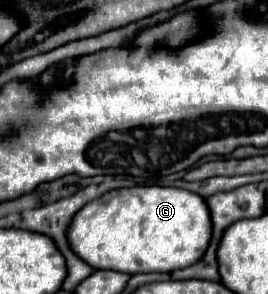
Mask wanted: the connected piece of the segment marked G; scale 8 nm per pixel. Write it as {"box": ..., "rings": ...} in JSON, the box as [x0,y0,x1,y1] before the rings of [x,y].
{"box":[66,186,210,274],"rings":[[[132,186],[132,188],[116,188],[100,198],[88,202],[80,208],[68,230],[66,238],[74,254],[78,254],[86,264],[96,270],[116,270],[124,274],[140,274],[140,272],[172,272],[176,268],[186,268],[204,256],[210,240],[210,212],[204,204],[204,198],[194,192],[182,188],[168,186]]]}

